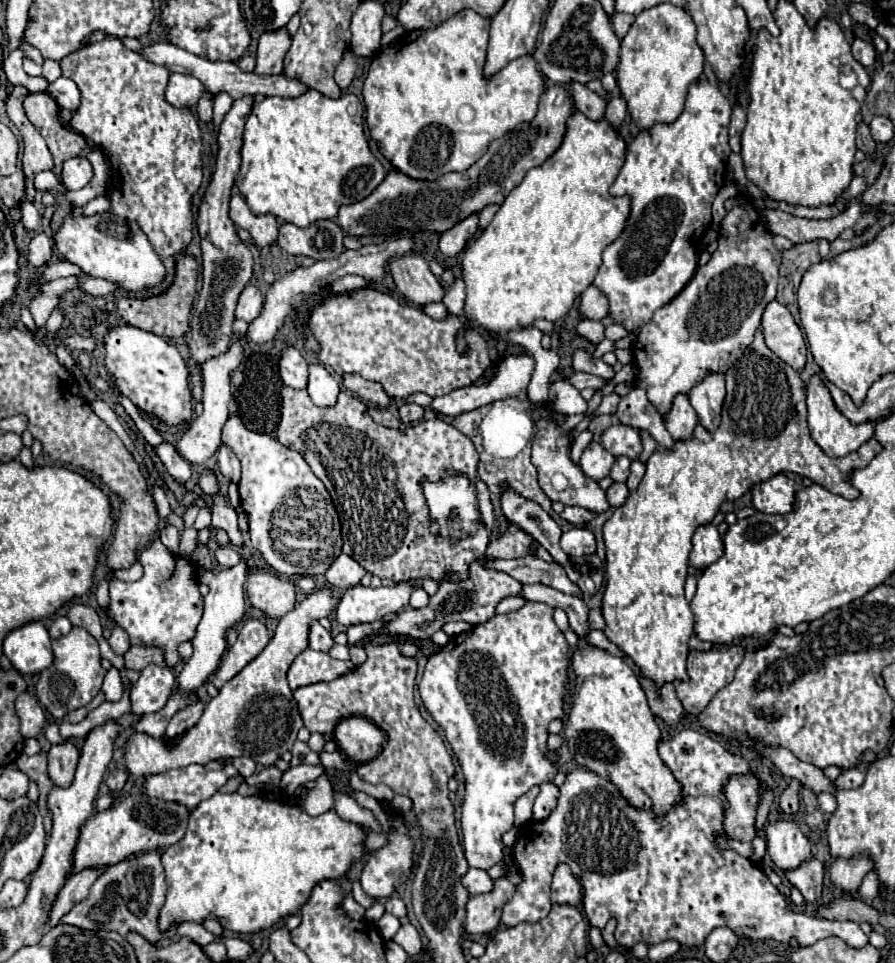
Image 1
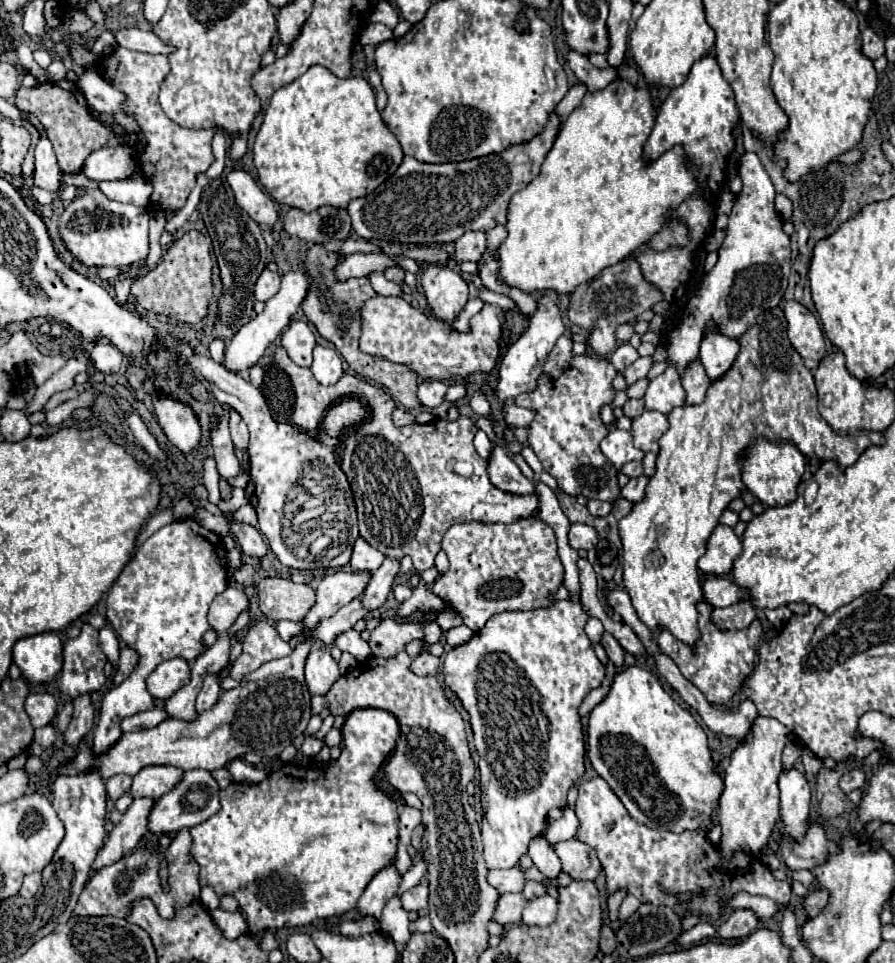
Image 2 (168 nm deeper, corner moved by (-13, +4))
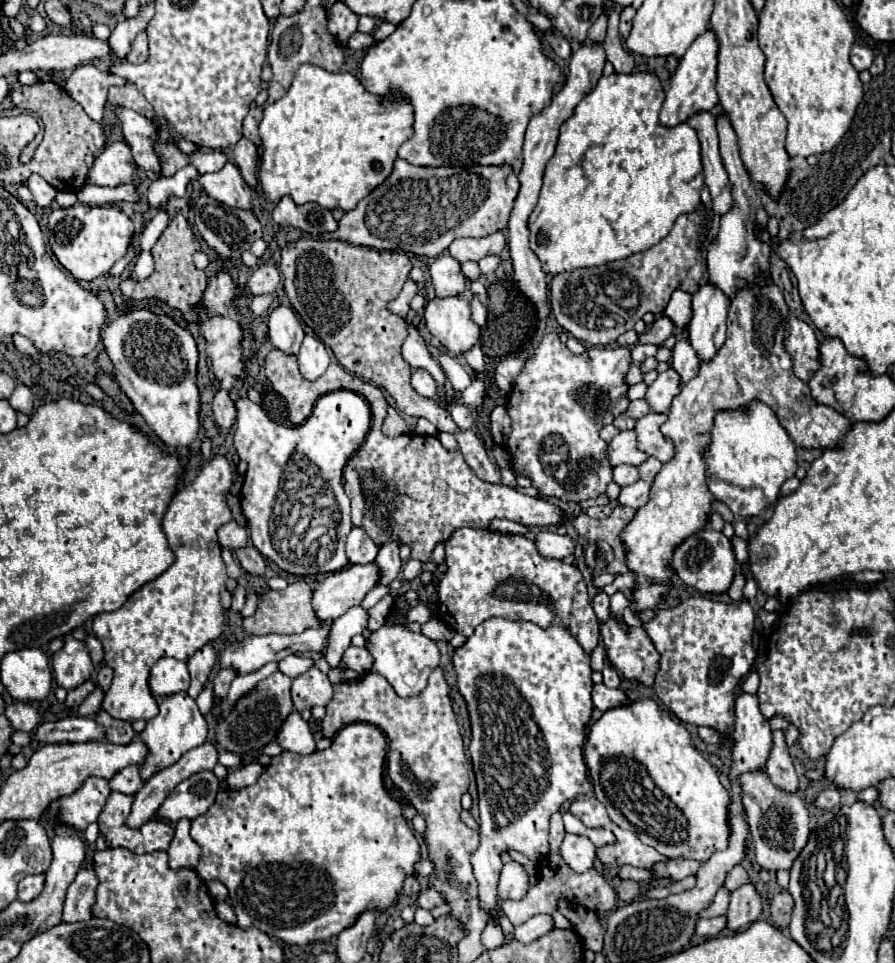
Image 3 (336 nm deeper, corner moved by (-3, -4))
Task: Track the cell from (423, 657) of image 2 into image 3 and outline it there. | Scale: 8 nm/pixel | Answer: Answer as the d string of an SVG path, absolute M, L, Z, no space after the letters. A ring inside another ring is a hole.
M385 624L377 632L371 632L365 648L373 656L371 672L385 676L387 682L395 688L395 692L403 698L411 696L411 694L419 694L427 686L429 672L433 672L433 668L437 668L437 664L439 664L437 644L419 632L409 630L403 624L397 624L397 626Z

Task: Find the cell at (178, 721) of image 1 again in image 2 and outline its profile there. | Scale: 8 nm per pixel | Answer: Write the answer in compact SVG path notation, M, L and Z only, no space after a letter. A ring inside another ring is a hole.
M207 674L205 680L203 680L203 686L199 690L199 696L197 696L197 712L211 710L213 704L217 702L217 698L219 698L219 692L221 692L219 676L217 674Z

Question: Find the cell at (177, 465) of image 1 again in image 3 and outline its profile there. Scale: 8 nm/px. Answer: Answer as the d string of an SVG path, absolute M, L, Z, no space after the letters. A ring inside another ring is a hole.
M135 310L109 322L103 336L115 364L115 378L149 428L171 448L187 448L199 432L199 390L195 386L197 346L185 328L169 316Z

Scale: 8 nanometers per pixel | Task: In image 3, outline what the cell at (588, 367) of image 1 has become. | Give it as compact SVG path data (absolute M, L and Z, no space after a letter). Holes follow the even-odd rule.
M699 206L695 212L679 216L671 232L649 250L605 266L579 268L553 276L551 308L559 326L585 346L605 348L613 344L619 334L631 330L643 314L663 312L665 304L669 304L669 296L677 288L693 294L705 272L703 254L697 250L697 232L703 218L705 210Z

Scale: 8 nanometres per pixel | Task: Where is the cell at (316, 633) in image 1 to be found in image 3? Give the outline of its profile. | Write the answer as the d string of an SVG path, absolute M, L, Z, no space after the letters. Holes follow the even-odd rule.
M349 646L345 650L345 656L341 658L341 664L345 668L351 668L359 674L367 674L371 670L371 664L373 664L373 658L371 654L365 650L365 648L357 648L357 646Z

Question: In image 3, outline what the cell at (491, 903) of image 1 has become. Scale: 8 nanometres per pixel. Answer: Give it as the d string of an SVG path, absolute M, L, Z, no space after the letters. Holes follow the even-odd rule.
M555 812L551 816L551 822L549 822L549 854L543 858L545 862L541 862L541 868L539 868L539 882L537 886L529 888L529 892L525 894L525 898L521 898L519 902L501 902L499 904L499 910L511 920L513 926L519 926L523 922L527 922L531 916L535 914L551 914L555 908L557 908L557 898L565 898L567 902L571 902L573 906L583 906L587 910L593 910L597 914L605 914L609 912L615 902L617 902L617 894L613 890L613 886L609 884L609 880L605 880L605 876L601 876L595 868L583 872L583 874L575 874L561 858L559 858L559 846L561 846L561 840L565 836L565 828L563 828L563 820L561 820L561 812Z

